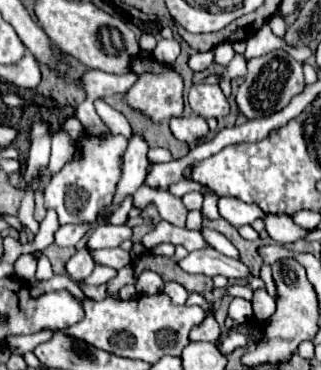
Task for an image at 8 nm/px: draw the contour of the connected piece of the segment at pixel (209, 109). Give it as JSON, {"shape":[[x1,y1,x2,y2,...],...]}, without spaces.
{"shape":[[193,85,187,95,189,107,199,117,221,119,229,113,227,97,221,93,219,85]]}

